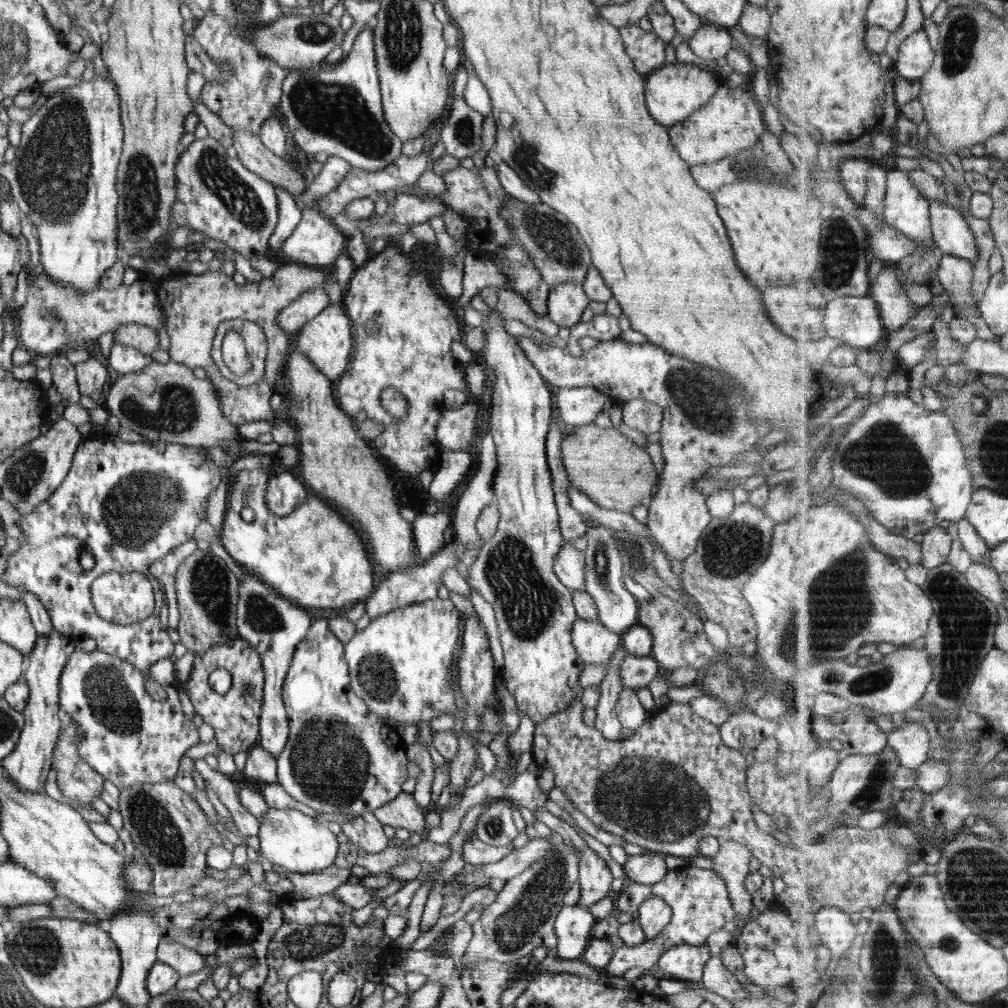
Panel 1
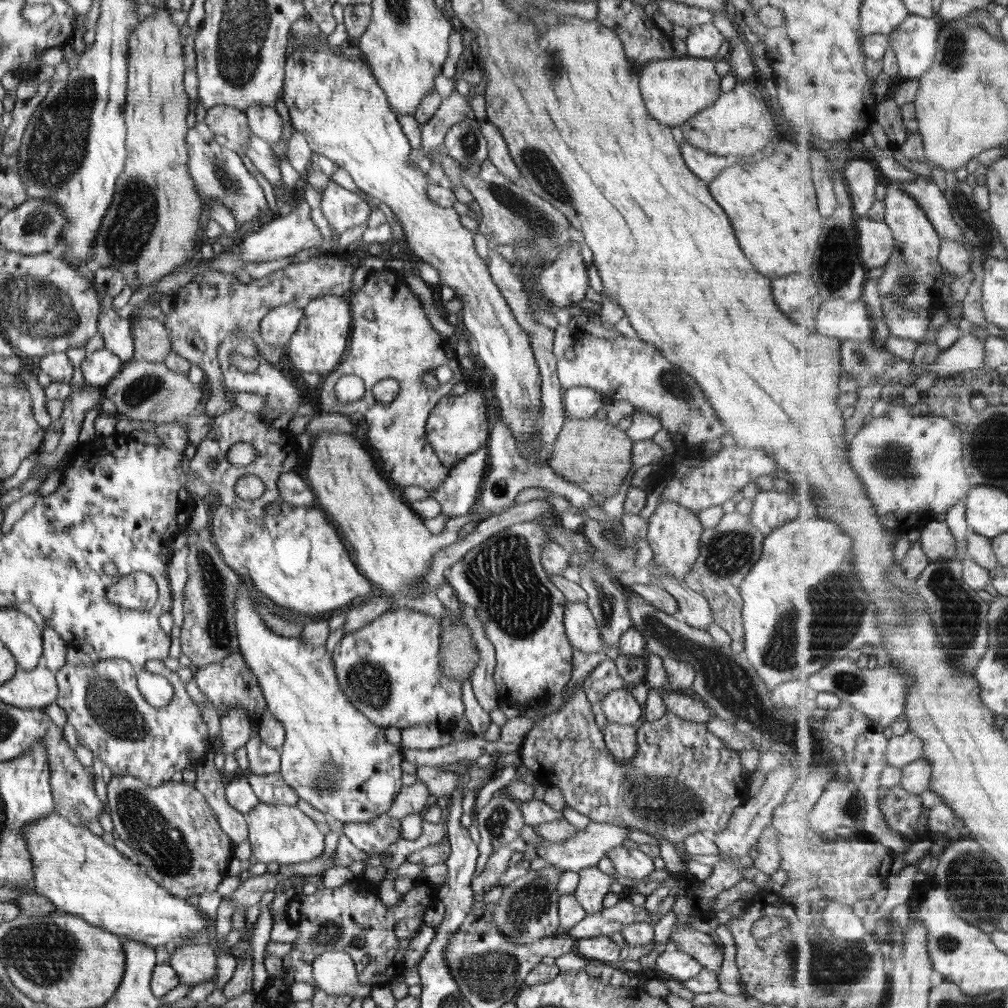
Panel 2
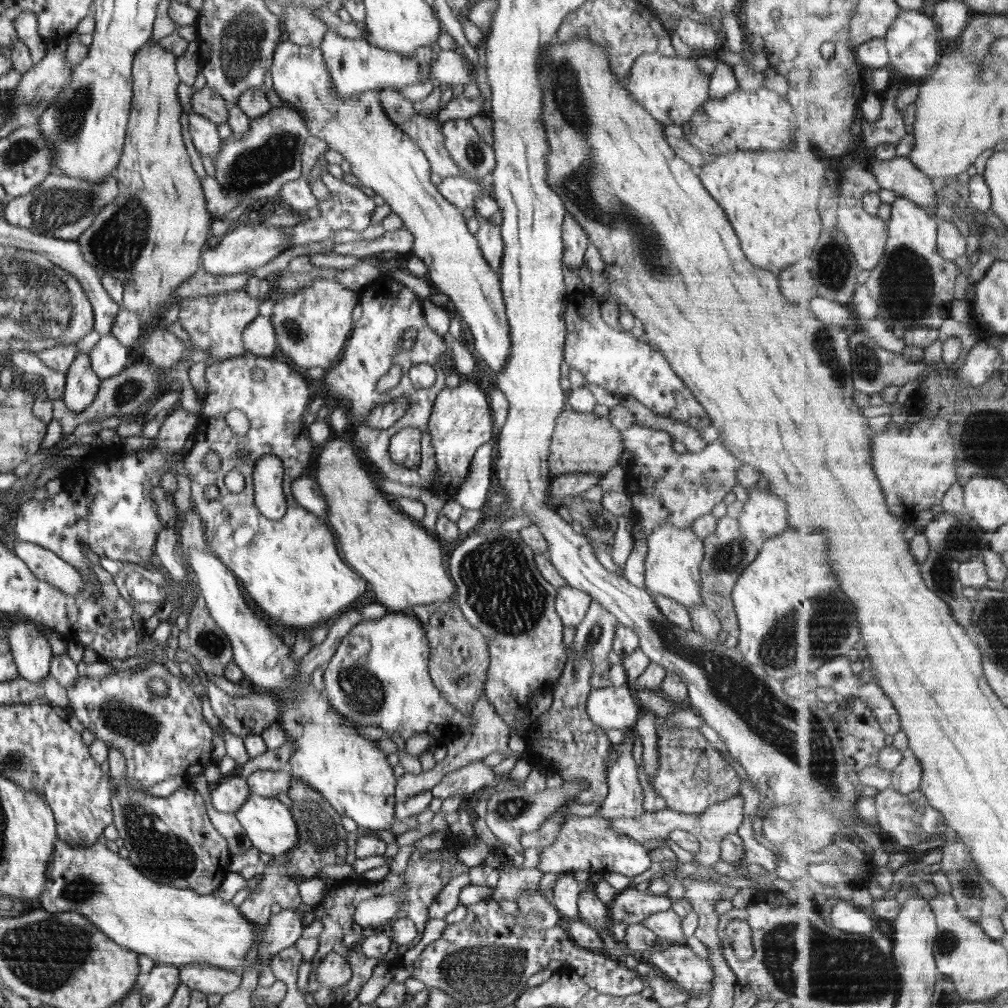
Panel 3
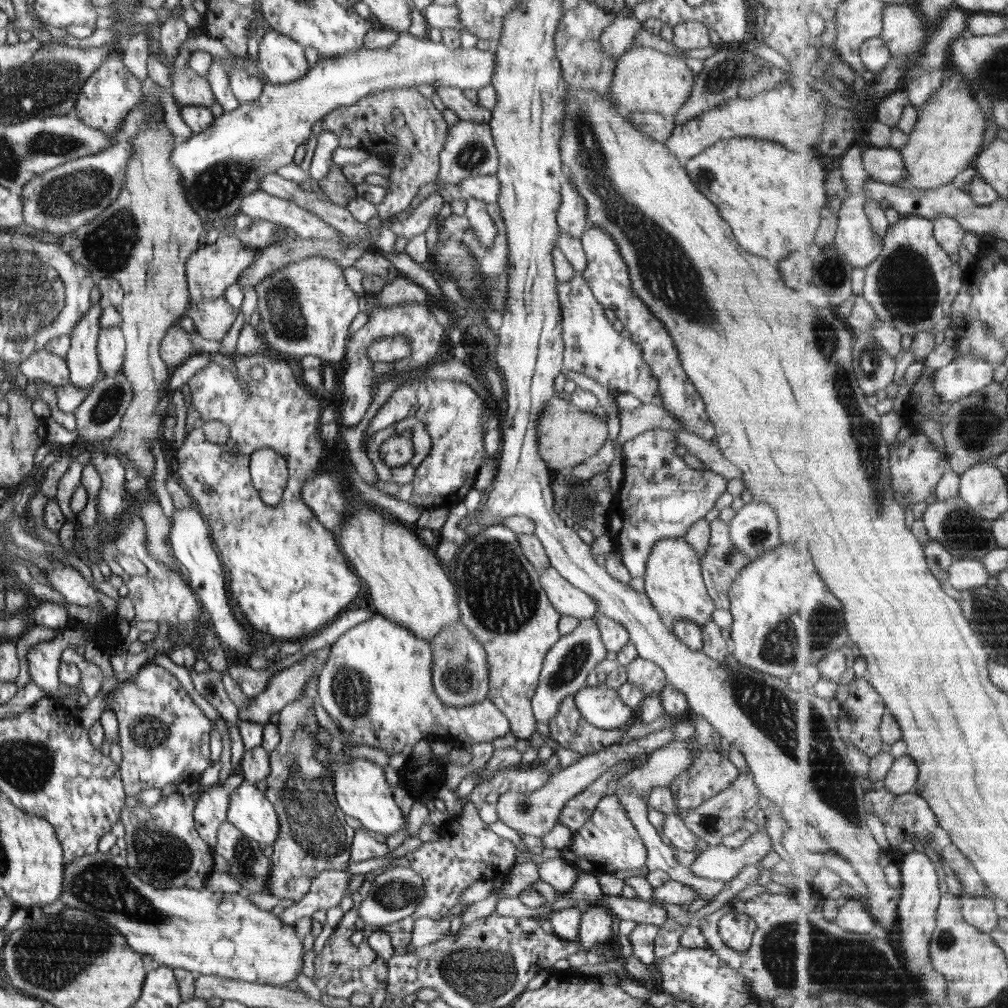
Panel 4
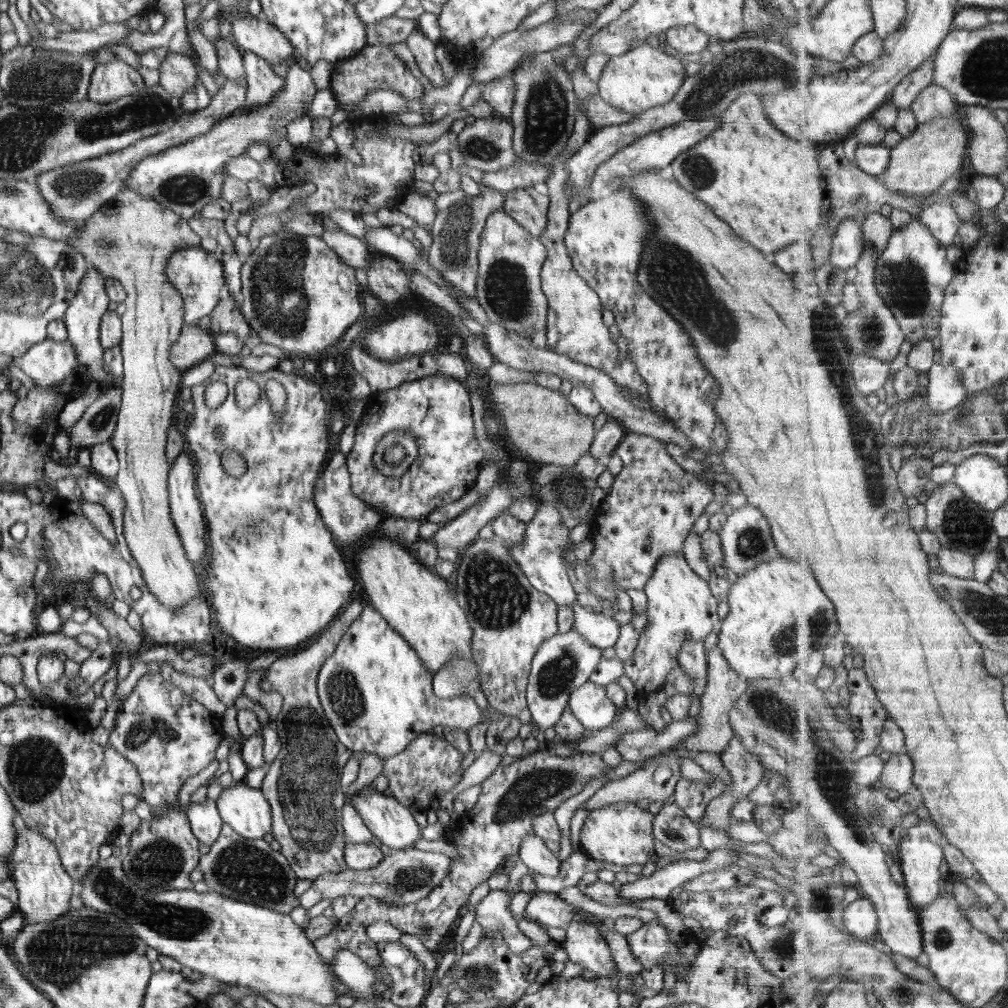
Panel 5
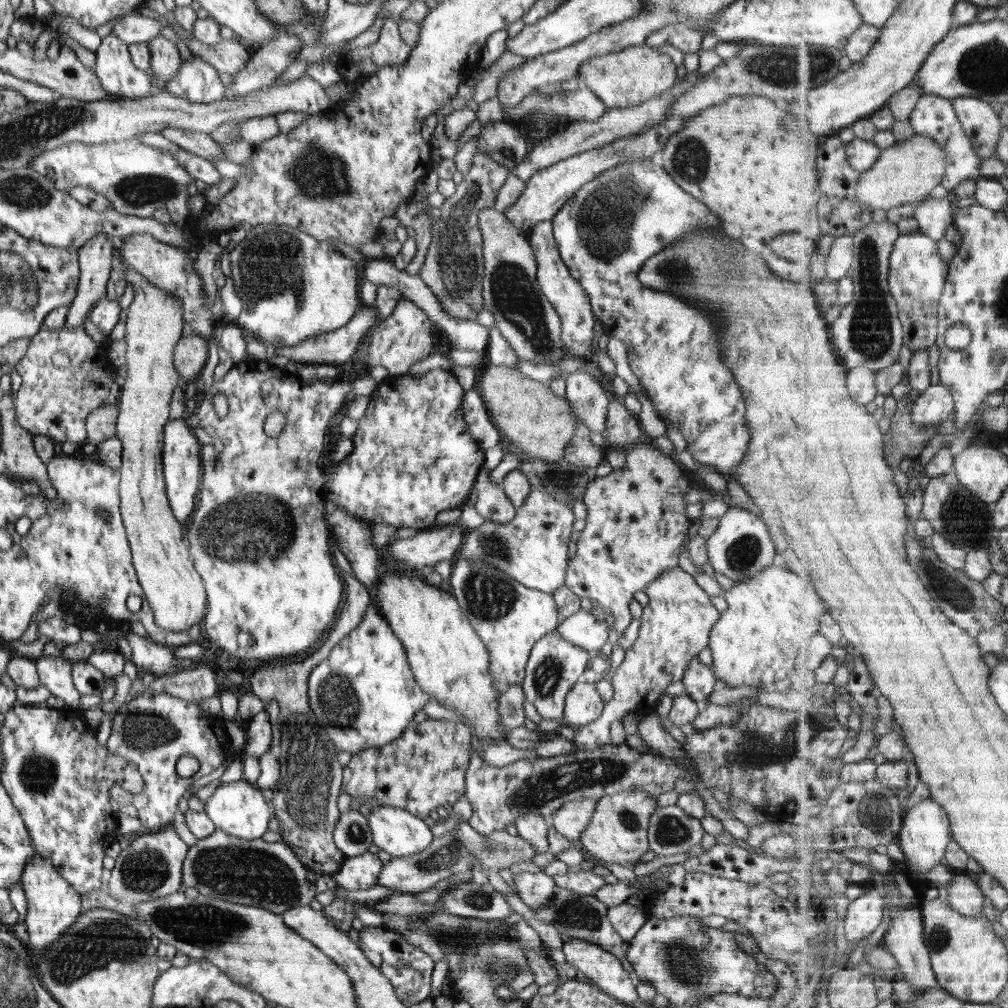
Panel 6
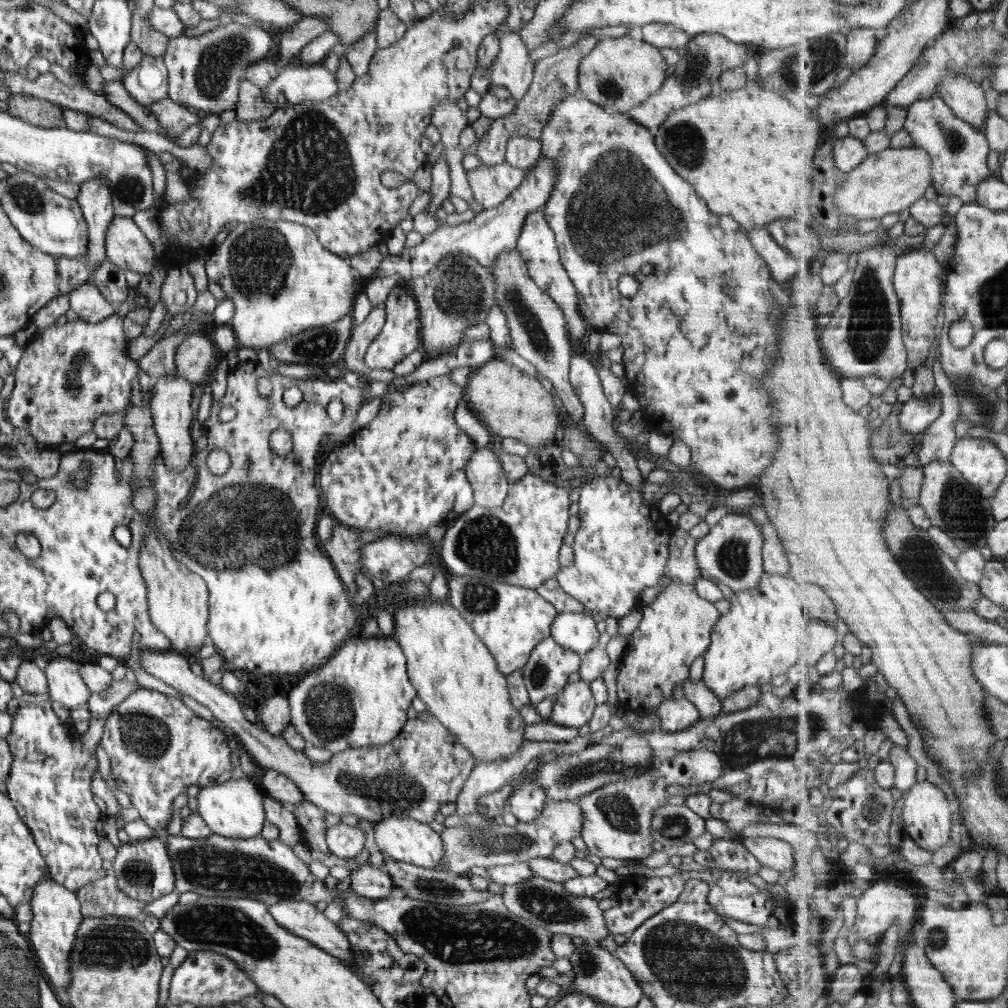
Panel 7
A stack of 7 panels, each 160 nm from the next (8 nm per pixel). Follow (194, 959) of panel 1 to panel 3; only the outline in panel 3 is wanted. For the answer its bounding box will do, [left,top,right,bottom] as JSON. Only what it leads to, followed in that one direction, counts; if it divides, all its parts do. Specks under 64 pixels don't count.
[179,964,243,995]

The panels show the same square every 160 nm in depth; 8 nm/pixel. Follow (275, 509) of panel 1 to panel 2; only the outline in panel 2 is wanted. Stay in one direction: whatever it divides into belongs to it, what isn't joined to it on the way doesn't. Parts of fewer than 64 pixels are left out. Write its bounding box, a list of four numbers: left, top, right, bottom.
[276,471,317,507]

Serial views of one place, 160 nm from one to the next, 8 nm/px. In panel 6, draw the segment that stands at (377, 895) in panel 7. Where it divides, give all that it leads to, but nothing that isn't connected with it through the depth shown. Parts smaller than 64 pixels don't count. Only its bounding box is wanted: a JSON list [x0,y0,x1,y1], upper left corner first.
[332,851,383,890]

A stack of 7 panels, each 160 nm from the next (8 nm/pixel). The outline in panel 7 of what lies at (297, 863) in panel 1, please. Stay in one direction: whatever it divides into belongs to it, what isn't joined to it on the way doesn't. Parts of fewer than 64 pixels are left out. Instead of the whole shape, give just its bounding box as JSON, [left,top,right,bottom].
[196,776,267,839]

